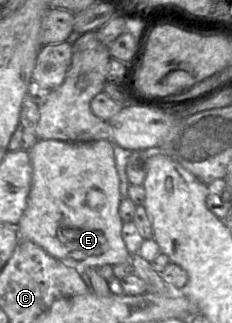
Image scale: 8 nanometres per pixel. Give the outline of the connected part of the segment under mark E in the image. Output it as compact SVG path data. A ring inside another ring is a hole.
M38 140L28 152L33 169L32 184L28 196L27 207L16 226L19 236L37 244L49 255L61 261L64 265L75 268L79 273L83 273L87 268L95 268L104 264L114 266L116 264L131 263L131 254L122 238L123 220L119 215L121 194L119 190L119 176L115 166L113 142L110 140L92 142Z

